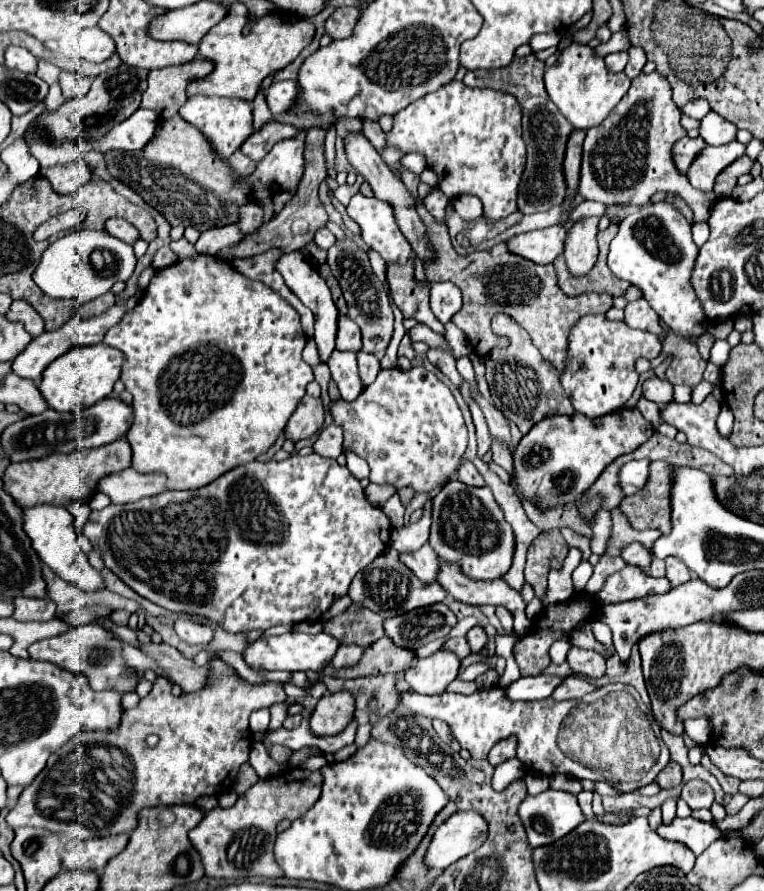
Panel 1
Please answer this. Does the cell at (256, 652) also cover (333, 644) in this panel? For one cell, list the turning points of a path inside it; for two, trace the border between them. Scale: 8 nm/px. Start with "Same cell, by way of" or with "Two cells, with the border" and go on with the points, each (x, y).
Same cell, by way of (283, 657), (328, 650)

